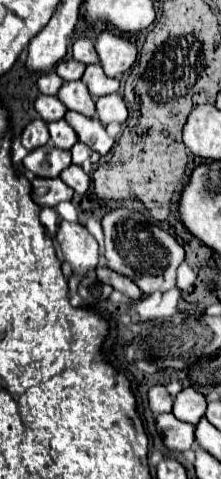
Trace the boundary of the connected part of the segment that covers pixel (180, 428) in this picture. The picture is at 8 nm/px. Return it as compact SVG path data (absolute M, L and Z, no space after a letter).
M173 413L157 417L157 431L171 451L187 451L195 441L195 425L179 421Z

